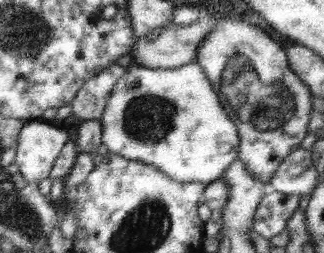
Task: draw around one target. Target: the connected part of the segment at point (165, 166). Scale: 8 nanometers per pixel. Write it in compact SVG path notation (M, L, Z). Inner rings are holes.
M197 62L187 64L188 65L183 65L182 67L170 69L150 69L142 66L137 67L132 63L131 66L128 67L128 73L118 82L116 89L107 99L107 105L105 105L105 109L99 119L101 120L101 138L102 143L107 147L109 153L117 153L131 160L139 160L151 164L159 169L159 171L166 173L169 179L183 183L199 181L208 184L221 178L221 175L227 171L227 167L229 167L235 159L239 158L238 148L240 145L240 136L239 132L237 132L237 126L233 124L231 118L229 118L229 114L227 114L225 108L221 106L218 92L213 90L212 82L207 78L203 67L200 67Z

